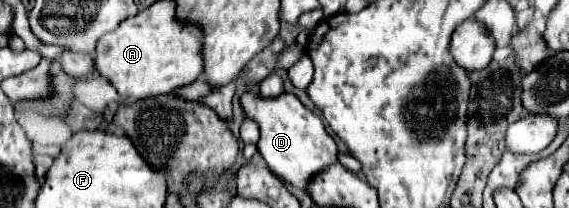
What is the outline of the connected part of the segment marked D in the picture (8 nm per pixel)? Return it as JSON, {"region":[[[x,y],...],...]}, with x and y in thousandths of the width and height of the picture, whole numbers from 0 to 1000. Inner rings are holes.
{"region":[[[429,442],[425,519],[436,567],[457,596],[453,721],[460,760],[489,856],[513,885],[517,904],[538,923],[555,837],[594,779],[594,702],[587,663],[576,654],[566,577],[534,519],[517,452],[499,442],[482,481],[460,481],[453,452]]]}

